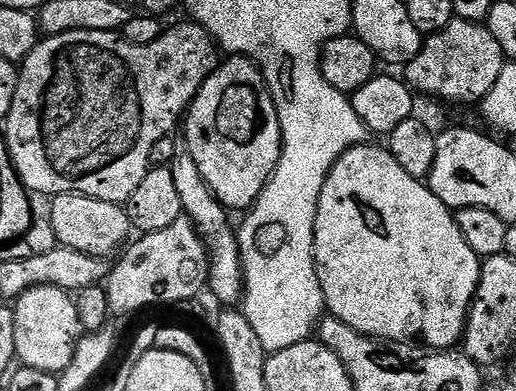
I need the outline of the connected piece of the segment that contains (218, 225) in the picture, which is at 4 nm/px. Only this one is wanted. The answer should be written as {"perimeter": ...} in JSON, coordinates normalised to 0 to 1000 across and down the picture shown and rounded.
{"perimeter":[[[357,381],[347,384],[347,396],[326,417],[333,455],[341,460],[341,486],[349,501],[349,524],[359,558],[376,570],[376,581],[399,614],[407,637],[407,708],[403,716],[405,752],[415,752],[430,780],[461,780],[473,762],[473,716],[469,711],[469,650],[461,624],[461,593],[455,573],[446,573],[448,542],[403,483],[403,463],[388,453],[388,430],[380,412]]]}

